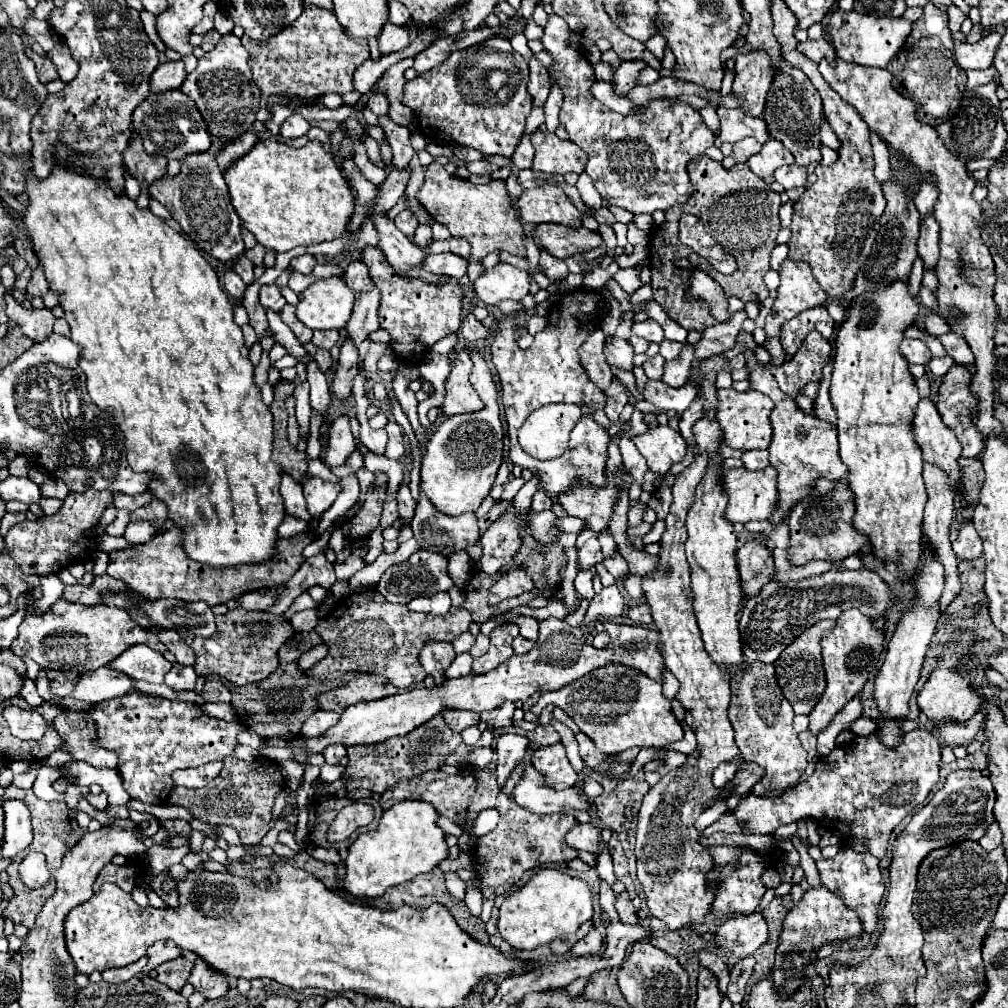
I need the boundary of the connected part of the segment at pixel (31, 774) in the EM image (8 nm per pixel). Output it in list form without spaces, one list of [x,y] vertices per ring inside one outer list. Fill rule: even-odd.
[[[31,767],[27,772],[19,775],[15,775],[13,778],[13,784],[19,788],[31,789],[36,779],[38,768]]]

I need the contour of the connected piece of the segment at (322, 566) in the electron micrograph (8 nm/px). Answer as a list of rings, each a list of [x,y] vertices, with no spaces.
[[[323,548],[319,554],[307,558],[307,560],[301,564],[301,568],[299,568],[299,570],[293,574],[293,578],[287,582],[287,590],[281,592],[279,598],[277,598],[277,602],[275,602],[273,606],[269,606],[269,610],[265,610],[265,612],[283,616],[283,614],[291,608],[293,600],[295,600],[299,594],[307,592],[311,586],[323,586],[323,588],[329,590],[335,580],[337,580],[337,578],[335,578],[335,572],[333,572],[333,564],[327,562],[327,558],[325,558],[325,548]]]

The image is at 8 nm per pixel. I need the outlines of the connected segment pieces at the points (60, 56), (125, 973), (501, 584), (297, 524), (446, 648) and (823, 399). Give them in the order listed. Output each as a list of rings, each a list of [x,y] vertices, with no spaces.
[[[55,44],[55,48],[49,52],[49,58],[53,60],[57,72],[59,72],[59,80],[63,80],[65,84],[69,84],[75,76],[77,76],[77,70],[79,70],[79,64],[71,58],[71,52],[65,44]]]
[[[143,956],[141,960],[137,960],[137,962],[129,964],[129,966],[123,966],[123,968],[109,968],[109,970],[101,972],[101,976],[103,976],[105,982],[113,982],[113,984],[117,984],[117,982],[125,982],[125,980],[133,978],[135,974],[139,974],[139,972],[143,970],[145,964],[147,964],[147,958]]]
[[[517,568],[505,572],[491,588],[489,588],[489,606],[499,604],[501,600],[519,596],[523,592],[531,592],[535,588],[533,580],[529,578],[525,570]]]
[[[285,516],[285,520],[281,522],[279,526],[279,536],[281,538],[289,538],[289,536],[295,536],[295,534],[301,534],[301,532],[307,532],[309,526],[305,520],[299,520],[295,516]]]
[[[425,642],[419,658],[425,672],[431,674],[437,684],[441,684],[445,680],[443,672],[449,668],[449,664],[455,658],[455,650],[449,642]]]
[[[831,364],[823,368],[823,378],[819,382],[819,396],[815,400],[815,416],[821,420],[829,420],[831,424],[835,424],[835,410],[833,404],[829,400],[829,380],[831,380]]]

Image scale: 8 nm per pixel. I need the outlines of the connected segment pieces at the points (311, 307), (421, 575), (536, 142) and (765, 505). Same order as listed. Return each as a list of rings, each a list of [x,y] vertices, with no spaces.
[[[321,278],[299,294],[297,318],[311,330],[345,328],[355,294],[345,286],[343,278]]]
[[[419,550],[407,562],[387,568],[387,572],[383,574],[383,578],[377,584],[377,592],[381,596],[385,596],[385,600],[389,600],[393,604],[407,604],[411,598],[433,596],[437,592],[449,590],[451,586],[453,586],[453,580],[451,580],[451,576],[447,572],[447,558],[441,556],[441,554],[435,554],[435,552]]]
[[[537,130],[535,134],[531,134],[531,144],[535,148],[535,158],[533,158],[533,166],[531,166],[535,172],[581,174],[585,170],[587,156],[573,142],[563,142],[551,132]]]
[[[773,466],[763,470],[747,470],[747,468],[733,468],[721,472],[721,486],[729,498],[725,508],[725,518],[731,524],[747,524],[751,520],[767,520],[777,504],[777,472]]]

